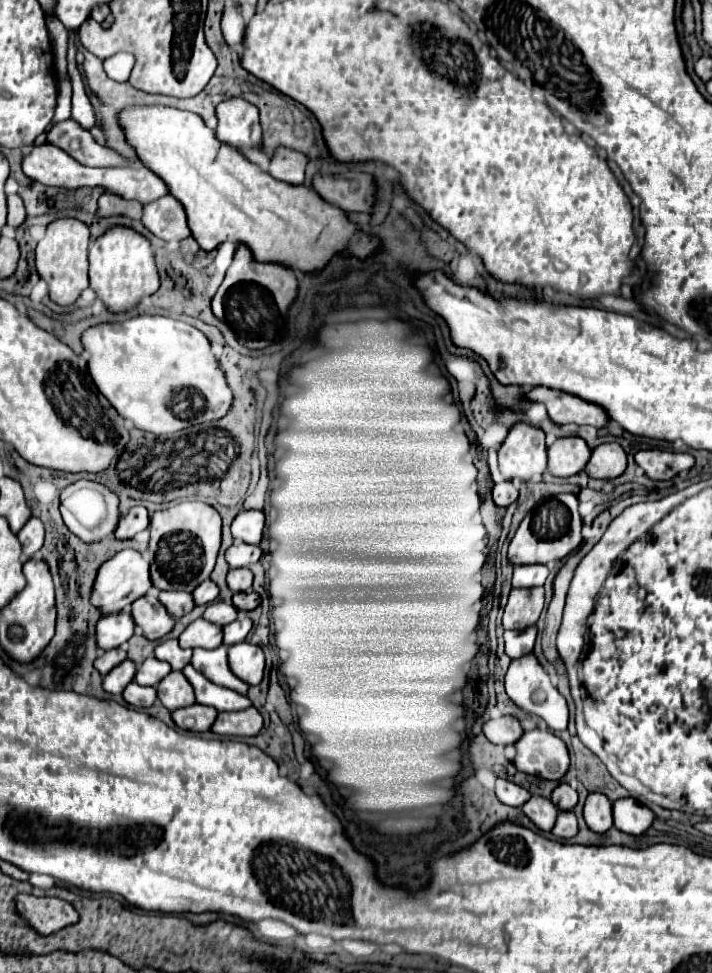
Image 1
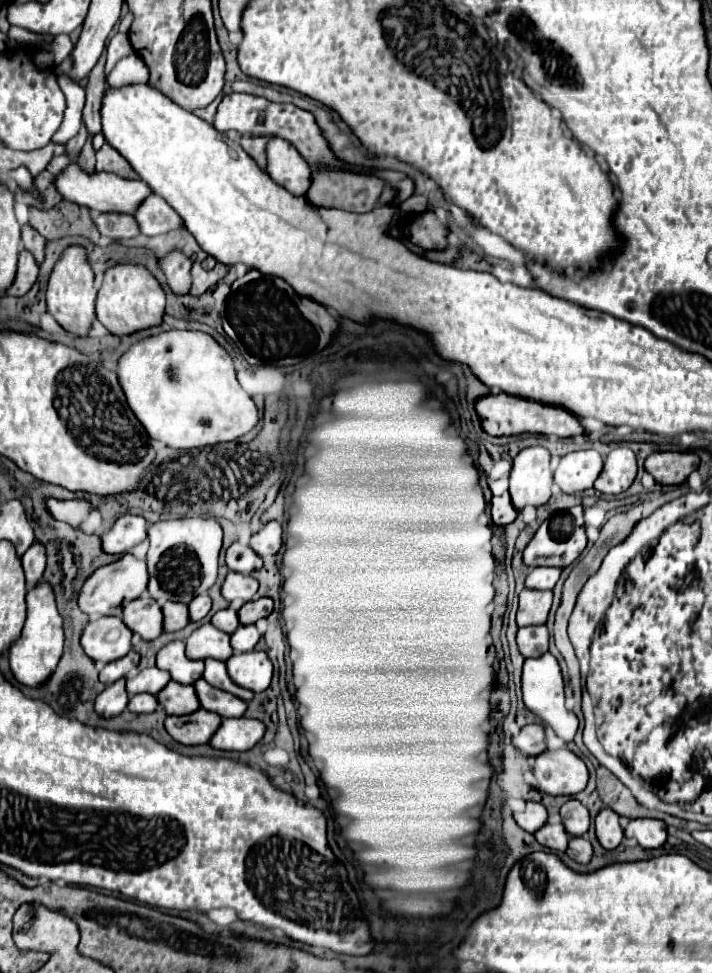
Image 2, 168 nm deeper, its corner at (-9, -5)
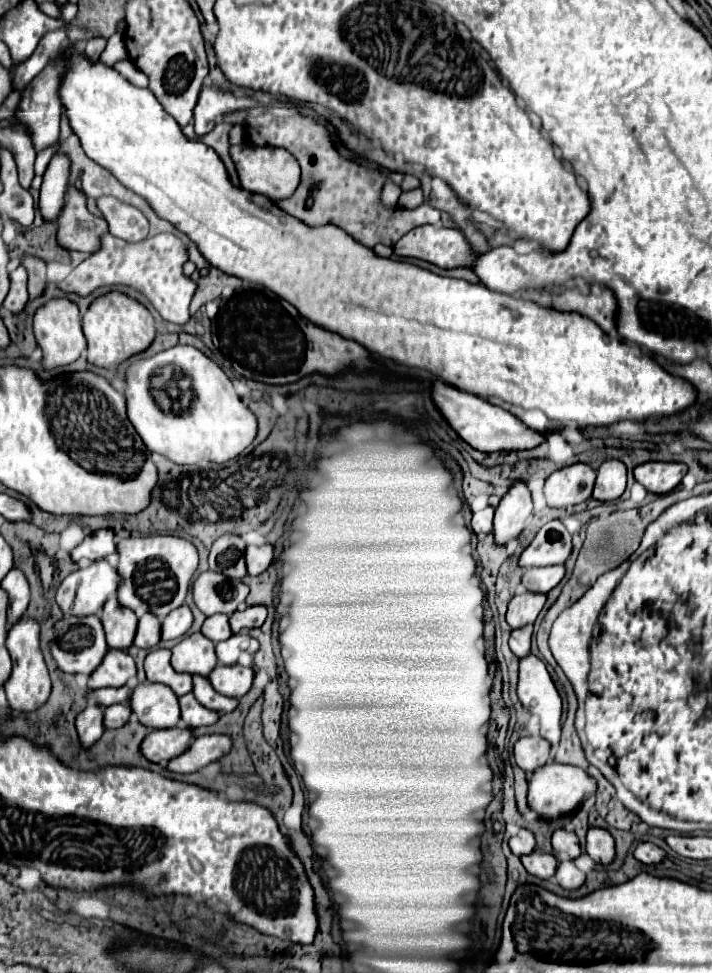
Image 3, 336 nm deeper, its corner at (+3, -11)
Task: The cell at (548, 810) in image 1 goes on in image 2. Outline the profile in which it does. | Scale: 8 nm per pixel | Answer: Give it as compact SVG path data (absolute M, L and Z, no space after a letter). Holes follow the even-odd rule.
M545 823L541 829L535 831L535 839L545 845L545 847L551 847L555 851L565 851L567 849L567 841L569 841L569 835L567 831L563 829L561 823L557 825L551 825L551 823Z

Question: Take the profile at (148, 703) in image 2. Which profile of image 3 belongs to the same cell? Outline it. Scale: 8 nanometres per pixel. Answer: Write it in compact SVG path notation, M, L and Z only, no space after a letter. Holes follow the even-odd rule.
M111 705L103 709L103 725L105 729L119 729L127 723L131 709L127 705Z

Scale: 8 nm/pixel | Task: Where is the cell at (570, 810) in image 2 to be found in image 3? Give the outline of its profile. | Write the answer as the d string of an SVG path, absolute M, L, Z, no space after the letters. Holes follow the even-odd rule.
M557 829L553 833L553 849L559 855L567 855L569 859L577 859L581 855L579 839L575 837L575 833L567 833L565 829Z

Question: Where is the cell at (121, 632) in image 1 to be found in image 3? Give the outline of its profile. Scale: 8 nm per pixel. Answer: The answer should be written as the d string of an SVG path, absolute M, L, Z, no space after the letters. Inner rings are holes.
M63 615L55 623L55 645L51 647L51 655L57 663L57 667L63 673L85 673L91 675L99 663L103 661L103 655L107 653L107 643L103 635L103 625L99 623L97 615L87 617L75 617L75 615Z

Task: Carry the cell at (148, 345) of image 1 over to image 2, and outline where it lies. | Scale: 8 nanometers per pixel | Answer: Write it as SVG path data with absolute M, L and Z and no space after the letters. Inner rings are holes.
M169 329L135 341L117 363L127 405L151 439L175 449L215 445L247 435L259 415L253 399L239 387L231 355L203 331Z

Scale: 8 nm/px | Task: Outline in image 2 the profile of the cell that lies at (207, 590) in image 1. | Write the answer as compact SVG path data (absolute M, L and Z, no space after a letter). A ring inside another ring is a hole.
M203 595L203 597L195 597L191 603L189 603L189 615L191 615L191 621L199 621L203 619L211 609L211 597L209 595Z

